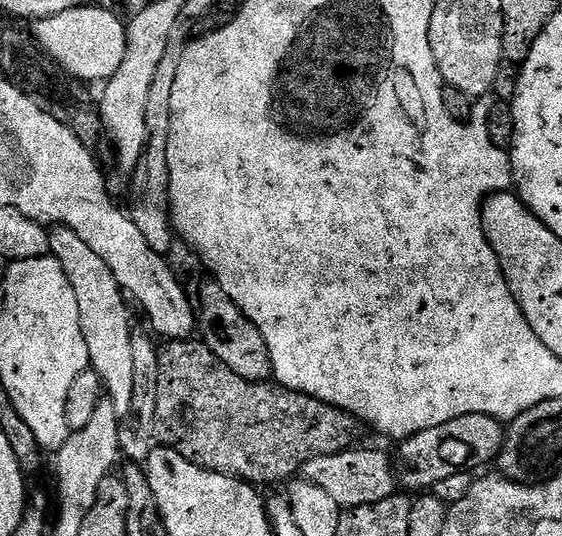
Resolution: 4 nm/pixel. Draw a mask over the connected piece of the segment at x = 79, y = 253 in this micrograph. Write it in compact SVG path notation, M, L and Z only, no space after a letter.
M60 225L49 231L49 249L52 258L59 261L75 297L79 301L81 324L84 327L85 340L89 345L89 362L92 370L97 371L107 392L115 405L118 415L125 417L133 410L135 393L135 338L133 339L133 319L129 316L129 307L125 304L126 292L121 290L115 273L107 269L103 257L90 249L79 238L79 233Z

